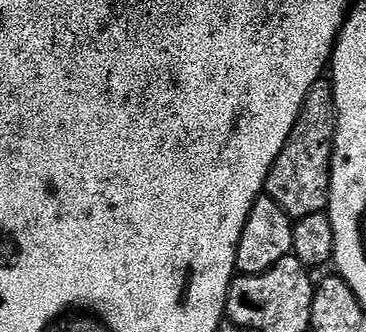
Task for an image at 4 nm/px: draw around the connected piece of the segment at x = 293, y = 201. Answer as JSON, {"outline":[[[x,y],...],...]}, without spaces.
{"outline":[[[323,76],[311,84],[311,92],[301,105],[299,120],[283,144],[283,152],[275,160],[271,172],[265,181],[264,193],[287,216],[294,220],[303,216],[322,213],[329,205],[329,185],[331,184],[331,160],[333,159],[333,141],[337,131],[337,109],[333,99],[333,84]]]}

